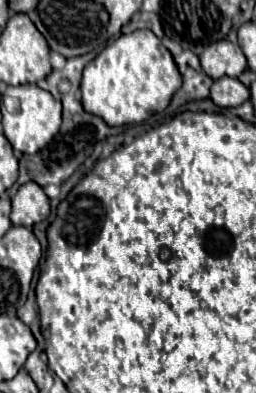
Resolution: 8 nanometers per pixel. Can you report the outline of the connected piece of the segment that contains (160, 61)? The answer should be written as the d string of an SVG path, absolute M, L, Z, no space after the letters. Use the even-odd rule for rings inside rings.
M151 30L123 34L85 66L81 80L81 104L89 114L103 118L109 126L145 122L151 114L163 112L175 90L181 88L181 74L175 68L171 52L165 46L161 50L161 40Z

